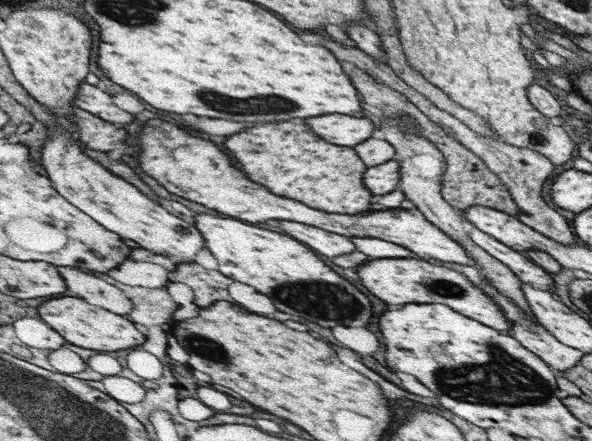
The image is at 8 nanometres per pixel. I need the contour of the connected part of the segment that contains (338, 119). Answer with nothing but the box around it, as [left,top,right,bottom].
[302,113,376,147]

